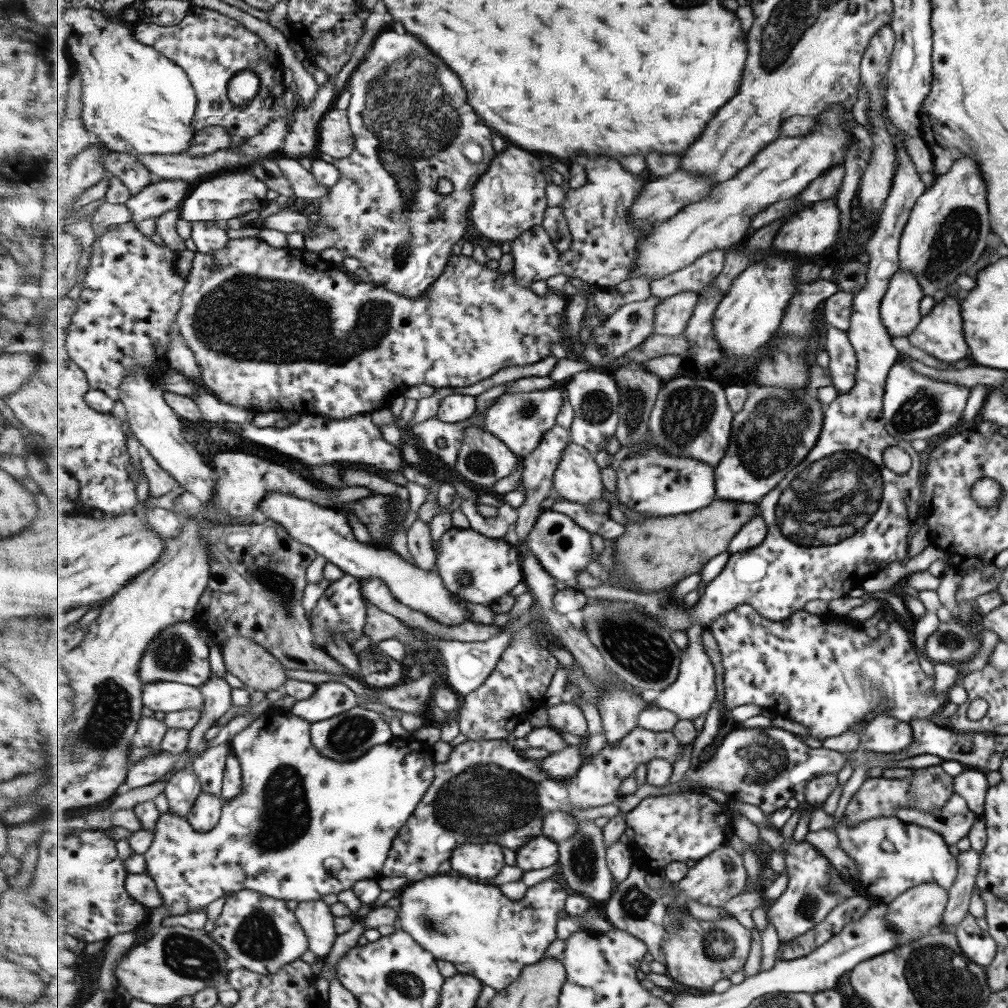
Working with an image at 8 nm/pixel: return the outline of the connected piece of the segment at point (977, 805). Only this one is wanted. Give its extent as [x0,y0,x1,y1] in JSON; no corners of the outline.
[954,768,990,816]

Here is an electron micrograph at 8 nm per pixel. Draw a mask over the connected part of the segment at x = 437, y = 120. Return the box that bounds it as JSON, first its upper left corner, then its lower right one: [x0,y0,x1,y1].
[304,26,498,298]

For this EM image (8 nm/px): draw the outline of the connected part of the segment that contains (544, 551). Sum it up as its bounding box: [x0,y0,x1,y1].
[529,510,595,586]

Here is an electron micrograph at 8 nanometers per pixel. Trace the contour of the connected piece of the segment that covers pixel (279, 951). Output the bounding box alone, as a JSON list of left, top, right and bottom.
[211,889,311,975]

